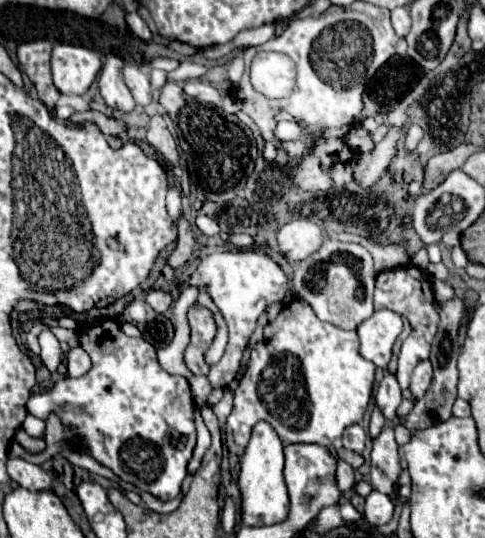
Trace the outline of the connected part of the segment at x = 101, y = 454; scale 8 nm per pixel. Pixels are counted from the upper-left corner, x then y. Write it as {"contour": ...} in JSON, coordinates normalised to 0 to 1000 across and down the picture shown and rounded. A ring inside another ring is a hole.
{"contour":[[[200,591],[188,602],[171,602],[163,639],[192,669],[188,688],[167,703],[118,706],[97,729],[68,732],[56,747],[60,770],[85,781],[118,770],[146,796],[142,803],[167,818],[171,840],[233,874],[249,892],[336,933],[361,926],[373,914],[373,896],[386,885],[386,862],[402,833],[390,710],[377,699],[344,695],[324,673],[322,647],[295,628],[262,628],[229,591]],[[159,773],[175,777],[171,792],[155,788]],[[274,810],[315,822],[328,836],[328,855],[258,866],[245,855],[245,836]]]}

